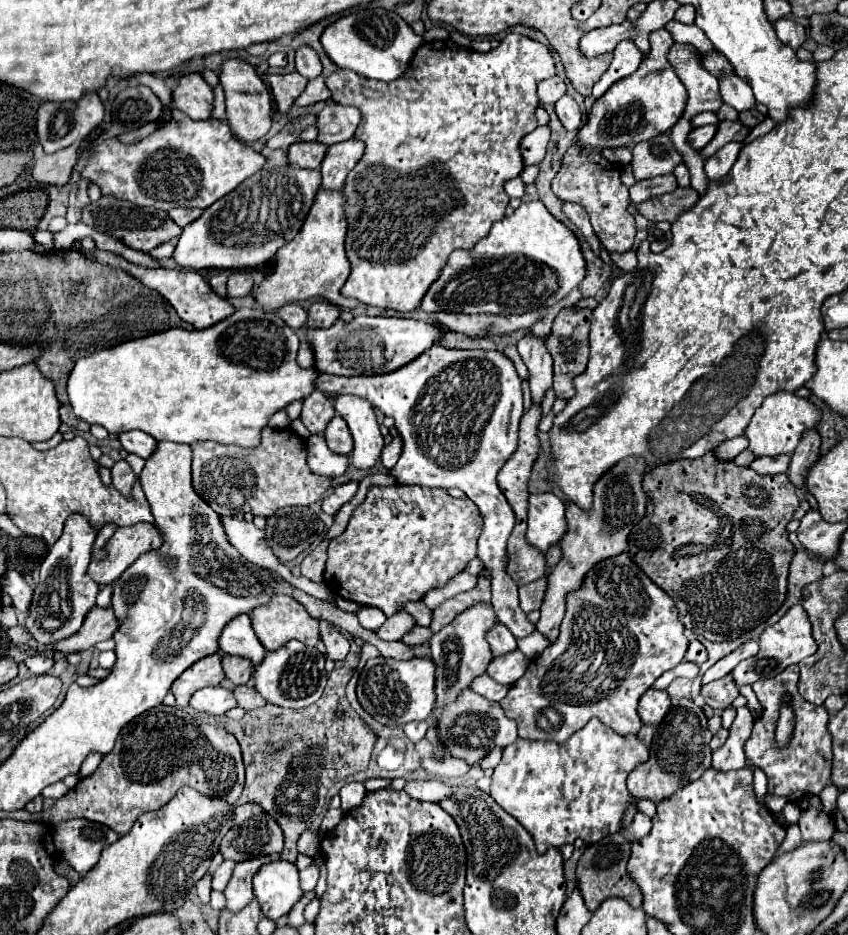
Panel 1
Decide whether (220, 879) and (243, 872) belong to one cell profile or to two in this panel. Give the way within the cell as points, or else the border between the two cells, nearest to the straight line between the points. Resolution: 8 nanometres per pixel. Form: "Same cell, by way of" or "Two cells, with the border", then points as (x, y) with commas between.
Two cells, with the border (224, 892), (224, 889), (226, 889), (228, 883), (230, 882), (230, 879), (232, 878), (232, 873), (234, 867), (236, 866), (236, 863)

